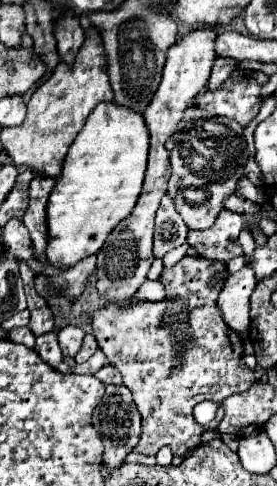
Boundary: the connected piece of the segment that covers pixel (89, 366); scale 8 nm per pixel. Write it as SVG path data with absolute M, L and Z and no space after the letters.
M98 351L96 355L92 355L86 363L82 365L74 365L74 367L66 367L66 373L80 373L80 375L94 375L102 365L106 363L106 357Z

